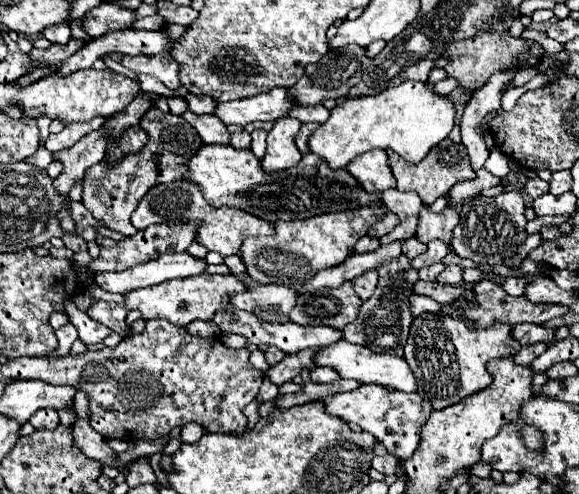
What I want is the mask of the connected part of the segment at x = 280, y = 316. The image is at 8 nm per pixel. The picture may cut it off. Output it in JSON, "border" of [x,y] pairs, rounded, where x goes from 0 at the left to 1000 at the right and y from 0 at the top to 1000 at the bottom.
{"border":[[[437,573],[427,593],[402,601],[402,617],[440,634],[465,654],[496,654],[499,630],[509,621],[516,593],[492,577],[447,577]]]}

